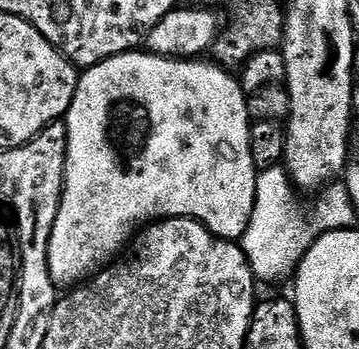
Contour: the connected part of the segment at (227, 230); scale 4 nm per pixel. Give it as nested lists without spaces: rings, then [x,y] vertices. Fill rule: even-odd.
[[[131,50],[94,64],[79,75],[78,89],[72,98],[72,106],[66,111],[64,117],[68,138],[66,183],[62,186],[62,201],[58,207],[56,222],[52,226],[52,238],[48,246],[50,277],[54,279],[55,284],[70,290],[89,281],[103,268],[114,263],[119,253],[133,241],[139,230],[147,227],[151,222],[169,217],[189,217],[201,223],[215,237],[222,240],[241,241],[242,235],[248,230],[248,222],[252,218],[260,171],[252,162],[252,149],[248,147],[252,121],[246,105],[247,93],[242,91],[241,83],[235,77],[234,80],[230,77],[233,75],[227,69],[214,62],[205,64],[204,61],[205,59],[202,58],[155,56],[149,50]]]

